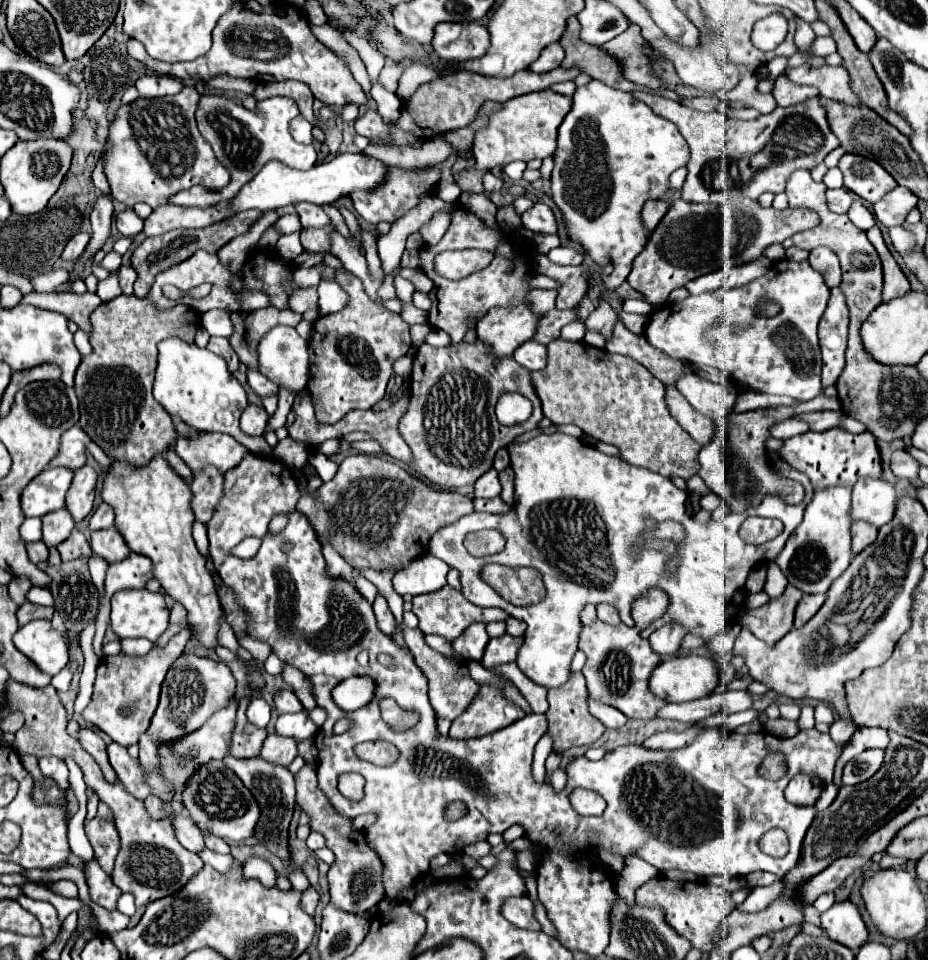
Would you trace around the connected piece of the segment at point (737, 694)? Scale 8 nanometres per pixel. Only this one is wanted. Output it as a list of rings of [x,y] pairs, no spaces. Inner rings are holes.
[[[727,691],[725,693],[725,711],[737,713],[747,711],[753,705],[753,695],[749,691]]]

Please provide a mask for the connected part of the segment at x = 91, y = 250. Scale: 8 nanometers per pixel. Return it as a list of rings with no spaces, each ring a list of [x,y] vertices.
[[[99,195],[99,197],[97,197],[97,203],[95,203],[95,209],[93,209],[93,213],[91,213],[91,227],[93,227],[91,241],[89,241],[85,253],[75,261],[75,269],[71,271],[69,279],[57,289],[59,293],[61,293],[61,291],[71,291],[73,283],[83,277],[87,263],[91,263],[93,255],[95,255],[95,253],[105,245],[105,241],[109,239],[109,235],[111,235],[111,223],[113,223],[113,203],[111,203],[111,197],[109,197],[109,195]]]

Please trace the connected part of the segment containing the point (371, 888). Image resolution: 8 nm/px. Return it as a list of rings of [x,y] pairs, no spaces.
[[[305,765],[295,775],[295,779],[297,779],[297,803],[311,817],[311,829],[323,833],[323,837],[327,839],[327,847],[335,853],[335,863],[331,865],[331,869],[327,873],[331,903],[343,911],[357,913],[357,915],[369,911],[373,905],[377,905],[379,901],[385,899],[381,857],[375,853],[375,849],[371,849],[363,831],[357,831],[349,817],[343,817],[343,815],[339,815],[339,811],[335,811],[331,801],[319,789],[317,775],[309,765]]]

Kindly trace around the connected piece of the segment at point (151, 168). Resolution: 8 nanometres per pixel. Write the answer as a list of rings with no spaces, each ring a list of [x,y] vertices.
[[[185,87],[175,97],[139,97],[115,111],[103,161],[111,197],[115,201],[127,207],[147,203],[155,209],[165,205],[171,195],[193,185],[205,185],[207,189],[219,191],[229,183],[231,175],[227,167],[217,161],[209,141],[197,129],[197,107],[199,93],[193,87]]]

